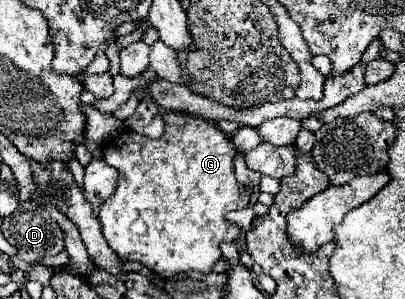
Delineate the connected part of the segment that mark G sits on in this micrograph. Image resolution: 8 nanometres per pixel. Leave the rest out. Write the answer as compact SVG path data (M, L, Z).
M165 112L163 120L165 134L157 140L137 132L123 132L103 148L107 164L119 170L119 188L99 210L101 230L121 260L137 260L159 274L211 272L213 264L219 260L219 244L223 240L235 242L241 234L241 228L235 222L227 222L225 214L239 210L249 202L247 186L239 184L235 178L233 160L239 154L239 148L205 118Z

